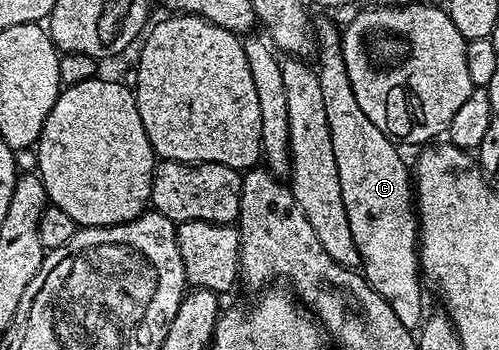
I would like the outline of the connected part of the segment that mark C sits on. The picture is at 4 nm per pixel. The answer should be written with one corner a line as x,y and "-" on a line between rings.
330,20
324,21
319,28
316,28
316,71
320,82
320,95
324,97
324,114
328,114
328,126
332,138
332,150
336,154
336,166
340,174
340,190
344,198
344,210
348,214
348,226
352,230
352,242
356,242
356,250
360,250
360,258
362,259
360,271
372,286
372,290
379,292
388,302
388,306
392,306
396,318
400,318
400,322
404,322
406,328
417,329
423,323
424,315
422,316
422,288
418,285
418,280
420,281
420,261
416,253
416,222
412,217
412,178
411,175
409,178
406,174
406,164
398,157
398,152
394,149
396,147
395,141
386,133
381,132
368,118
368,114
364,114
364,110
360,110
360,102
356,102
356,94
352,94
352,82
348,78
348,70
342,57
342,37
339,29
337,27
334,29
334,24

